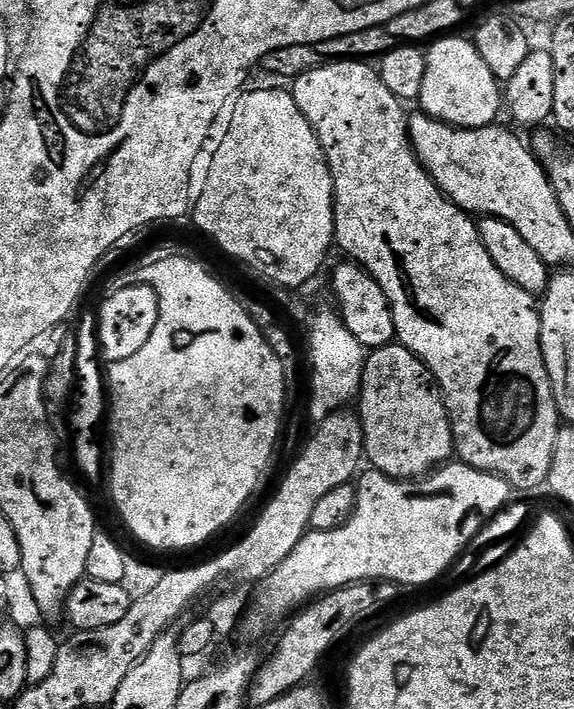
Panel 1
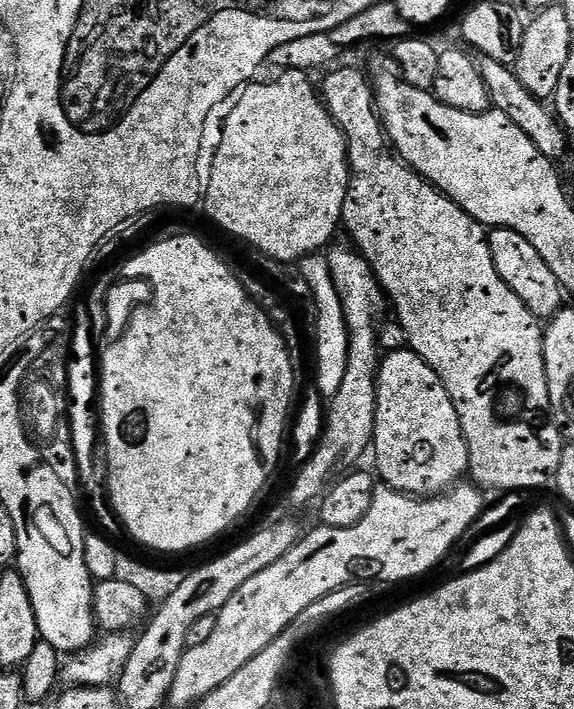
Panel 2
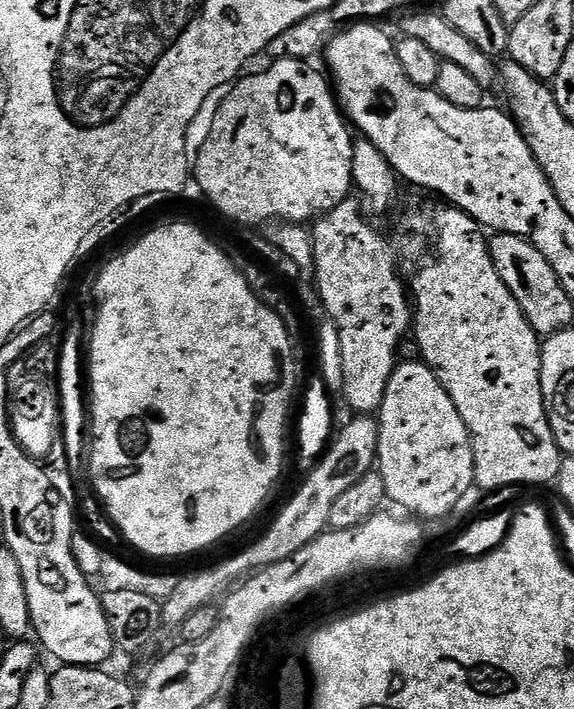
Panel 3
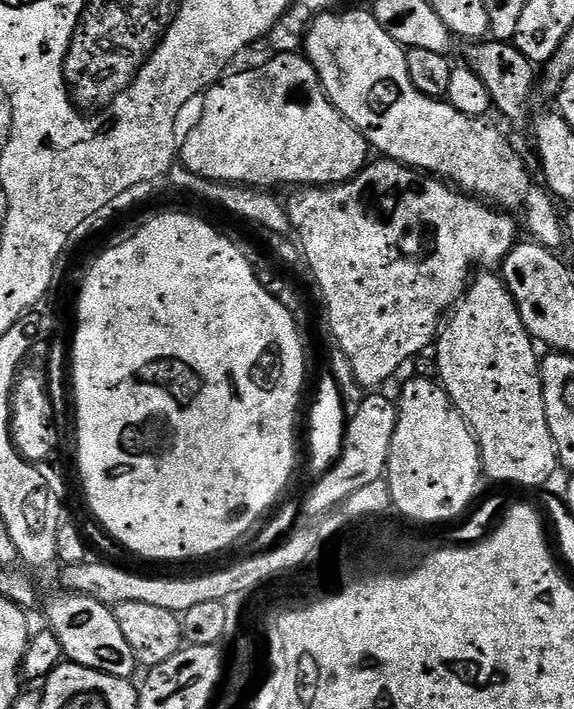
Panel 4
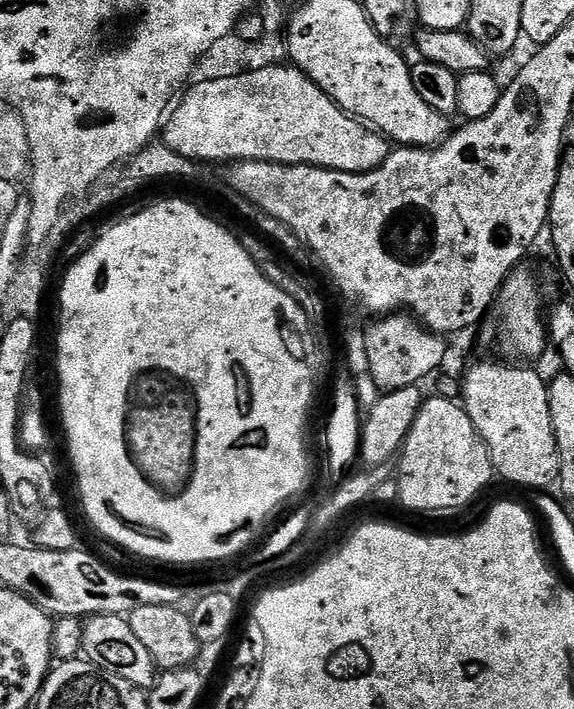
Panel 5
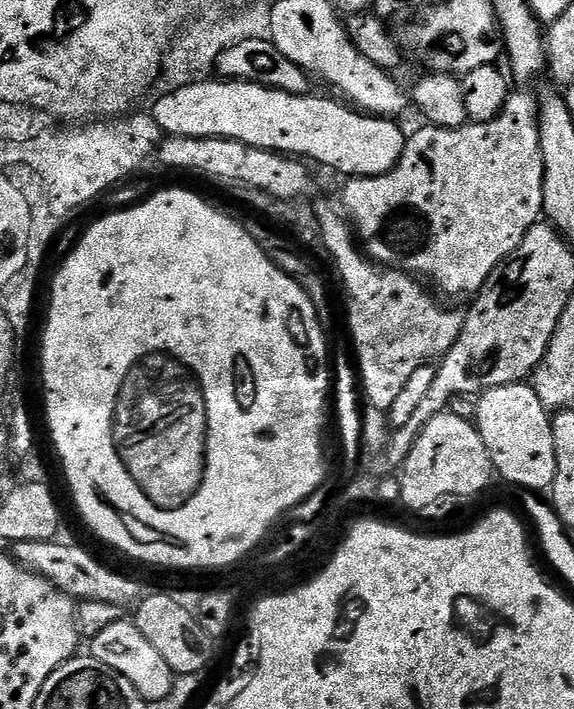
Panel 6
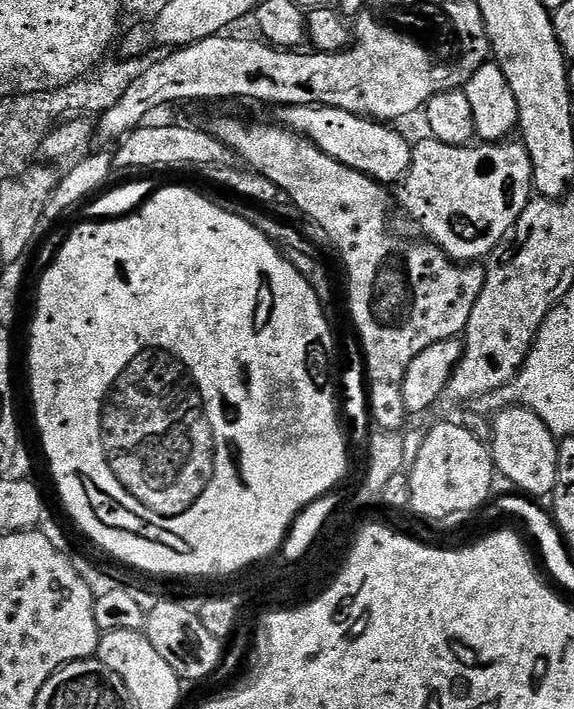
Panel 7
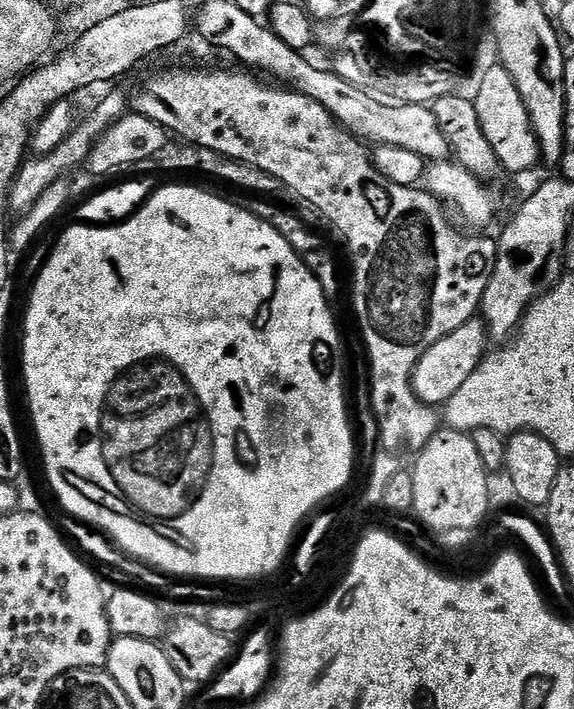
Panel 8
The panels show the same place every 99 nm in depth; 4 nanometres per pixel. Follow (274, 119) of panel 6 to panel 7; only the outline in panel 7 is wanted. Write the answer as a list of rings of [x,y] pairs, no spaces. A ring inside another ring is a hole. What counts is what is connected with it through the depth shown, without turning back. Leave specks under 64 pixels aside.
[[[311,104],[306,106],[284,106],[279,109],[279,112],[280,117],[278,117],[278,120],[283,127],[291,128],[298,135],[307,137],[308,140],[315,142],[326,154],[330,154],[330,158],[334,158],[338,162],[366,174],[372,180],[379,180],[385,186],[392,186],[403,180],[405,174],[408,173],[408,167],[412,161],[413,145],[408,144],[407,138],[402,133],[395,132],[392,129],[395,127],[389,126],[387,123],[356,116],[353,112],[347,112],[341,108],[326,108]]]

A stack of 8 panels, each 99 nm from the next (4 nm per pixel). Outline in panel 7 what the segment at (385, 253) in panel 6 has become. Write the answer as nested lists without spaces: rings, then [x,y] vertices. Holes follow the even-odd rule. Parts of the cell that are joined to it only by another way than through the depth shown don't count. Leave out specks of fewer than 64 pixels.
[[[425,138],[419,145],[418,143],[412,149],[412,161],[408,167],[408,173],[405,174],[403,180],[399,181],[400,200],[398,196],[398,204],[405,208],[414,219],[420,220],[420,228],[425,232],[427,239],[433,244],[437,244],[450,257],[453,262],[480,262],[491,256],[497,246],[503,244],[508,239],[513,226],[518,222],[518,218],[528,205],[529,200],[534,196],[534,185],[532,182],[532,163],[530,162],[530,154],[526,150],[523,142],[517,142],[515,139],[509,138],[503,142],[476,142],[471,146],[462,144],[447,144],[446,142],[438,142],[431,138]]]

